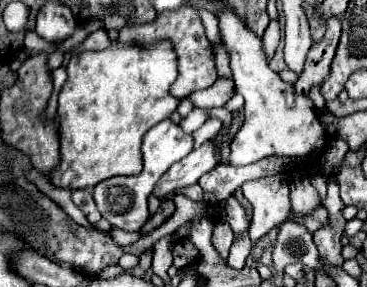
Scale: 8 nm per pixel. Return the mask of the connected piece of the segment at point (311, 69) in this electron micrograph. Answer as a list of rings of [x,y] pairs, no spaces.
[[[337,18],[325,20],[325,36],[313,42],[313,46],[309,48],[305,70],[299,75],[294,85],[297,94],[307,96],[307,92],[313,86],[329,76],[331,62],[339,44],[339,36],[341,36],[341,22]]]

